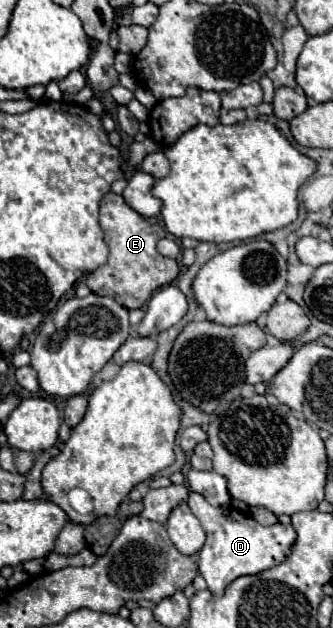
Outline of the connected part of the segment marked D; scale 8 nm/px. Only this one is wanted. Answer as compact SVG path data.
M190 493L188 507L192 509L192 513L198 517L198 521L206 531L206 543L200 551L198 571L206 579L208 589L214 595L222 595L224 589L242 575L254 575L282 563L288 557L290 547L296 539L296 531L292 525L276 523L264 527L258 521L254 521L248 513L212 507L204 497L200 497L200 493Z

